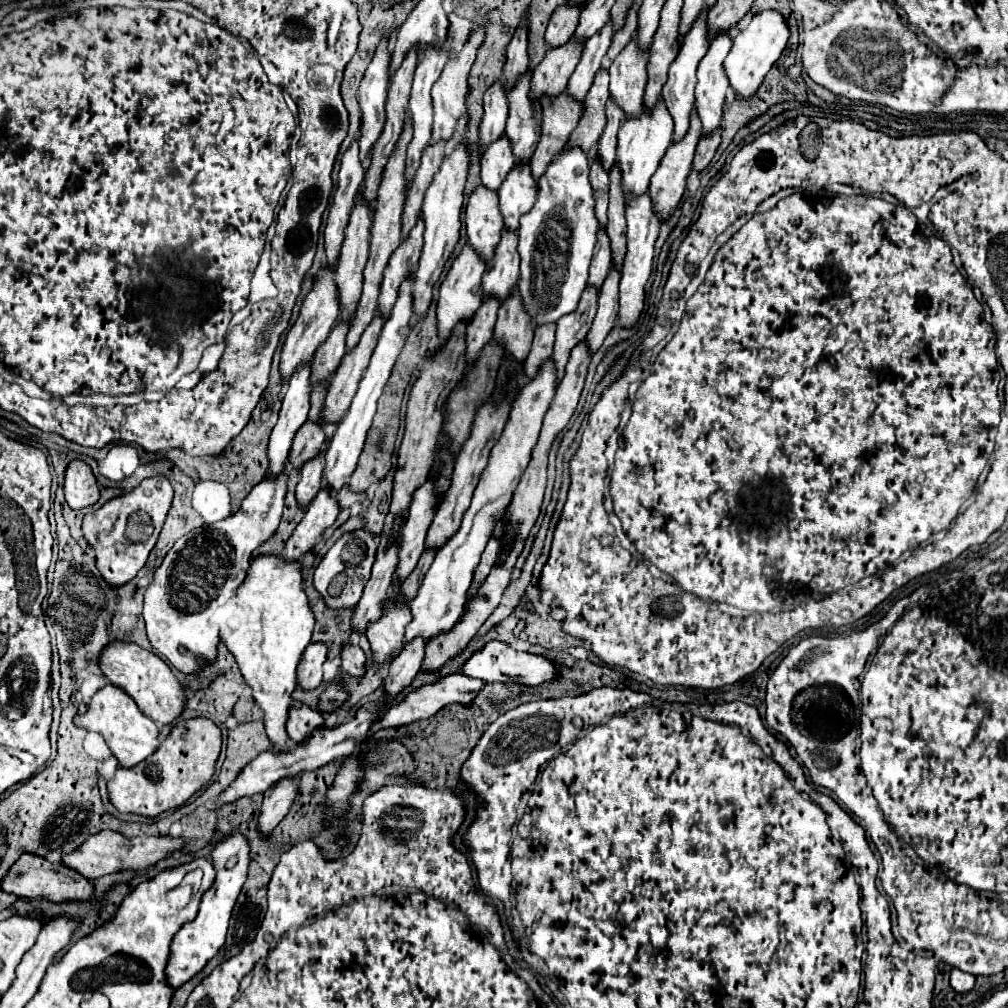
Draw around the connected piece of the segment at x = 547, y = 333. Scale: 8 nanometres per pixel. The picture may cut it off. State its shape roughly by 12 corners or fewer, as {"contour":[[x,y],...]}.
{"contour":[[555,326],[535,328],[523,374],[533,380],[551,358]]}

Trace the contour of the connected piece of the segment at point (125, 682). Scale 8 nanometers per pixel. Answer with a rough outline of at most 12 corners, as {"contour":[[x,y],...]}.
{"contour":[[113,642],[99,666],[157,726],[183,714],[185,688],[159,654]]}

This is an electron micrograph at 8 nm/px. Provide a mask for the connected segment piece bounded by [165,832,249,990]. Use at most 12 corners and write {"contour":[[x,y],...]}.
{"contour":[[237,832],[213,850],[217,880],[171,940],[165,978],[189,982],[223,946],[247,878]]}

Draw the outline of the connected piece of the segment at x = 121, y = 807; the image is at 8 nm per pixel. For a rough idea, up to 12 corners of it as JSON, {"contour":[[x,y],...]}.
{"contour":[[179,722],[107,784],[121,814],[155,818],[209,784],[221,730]]}

